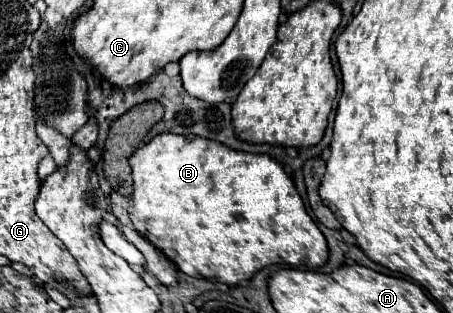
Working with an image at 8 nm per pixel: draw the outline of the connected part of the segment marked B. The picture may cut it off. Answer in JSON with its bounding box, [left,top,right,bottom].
[130,133,328,285]

